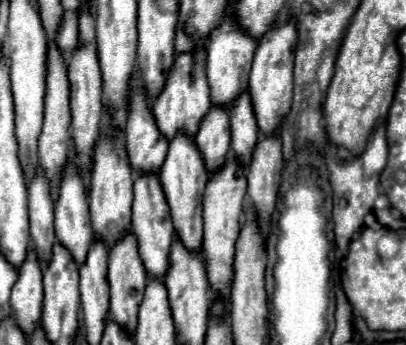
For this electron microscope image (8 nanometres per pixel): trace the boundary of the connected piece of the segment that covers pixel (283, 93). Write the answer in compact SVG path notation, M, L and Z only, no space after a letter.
M284 17L284 23L276 23L258 41L248 89L252 95L252 105L260 133L272 133L282 123L282 117L290 111L294 51L296 51L296 21L292 21L292 17Z

